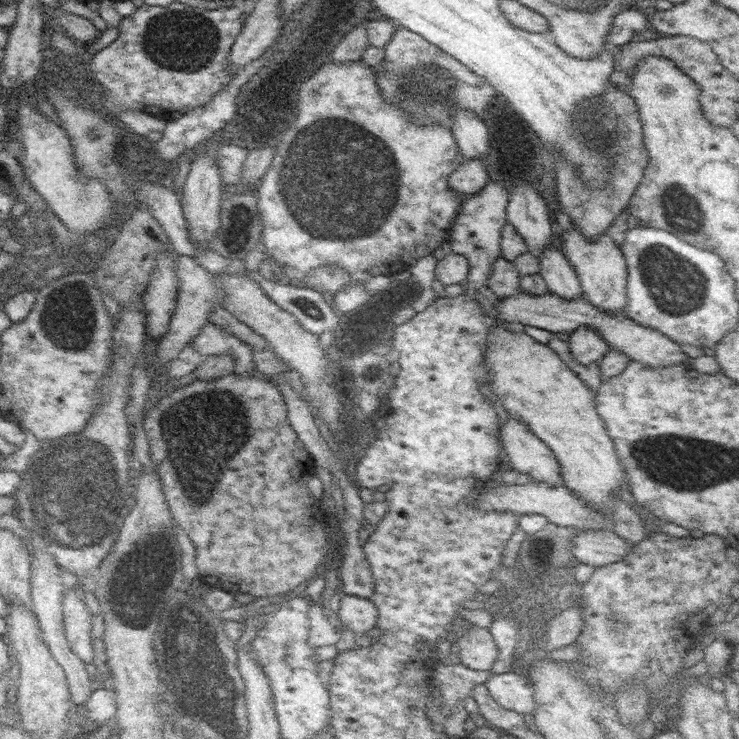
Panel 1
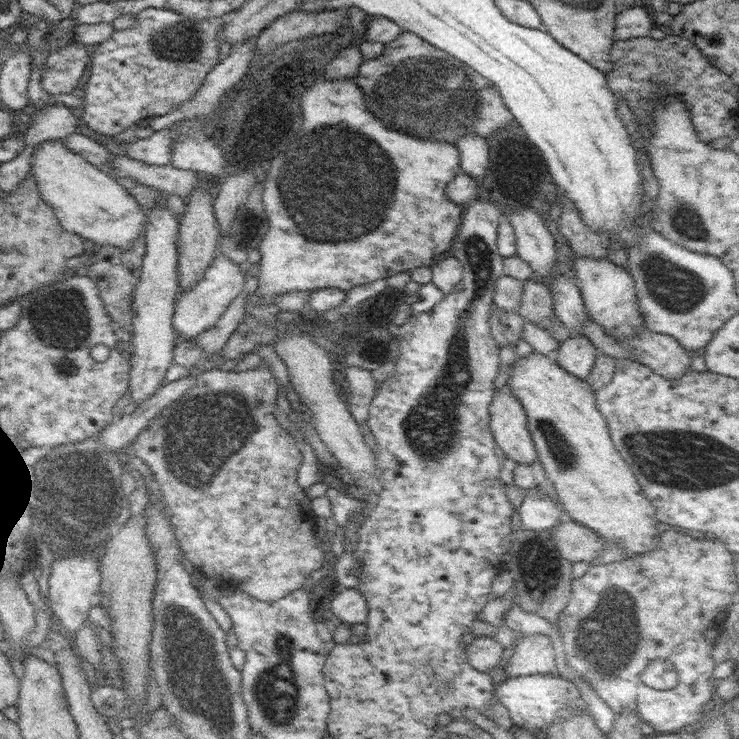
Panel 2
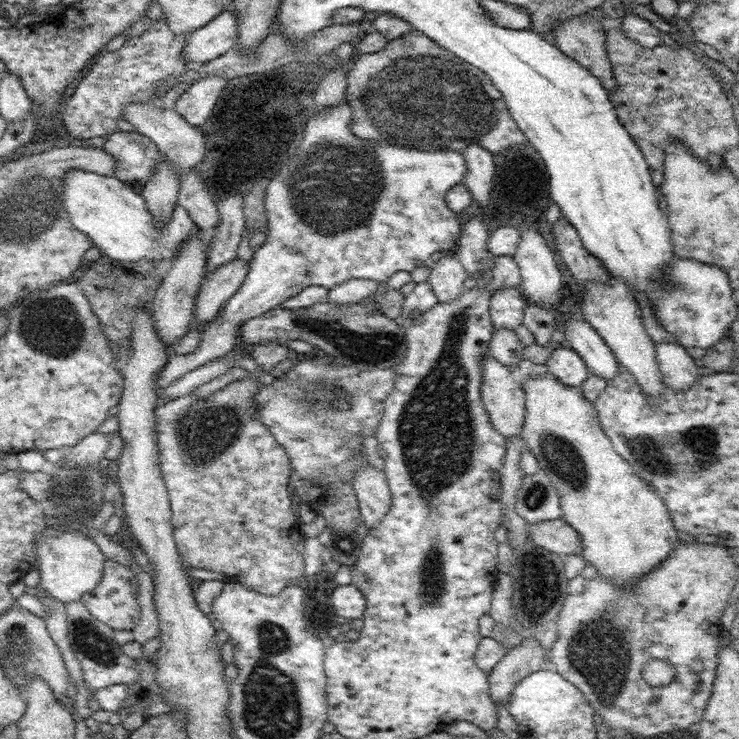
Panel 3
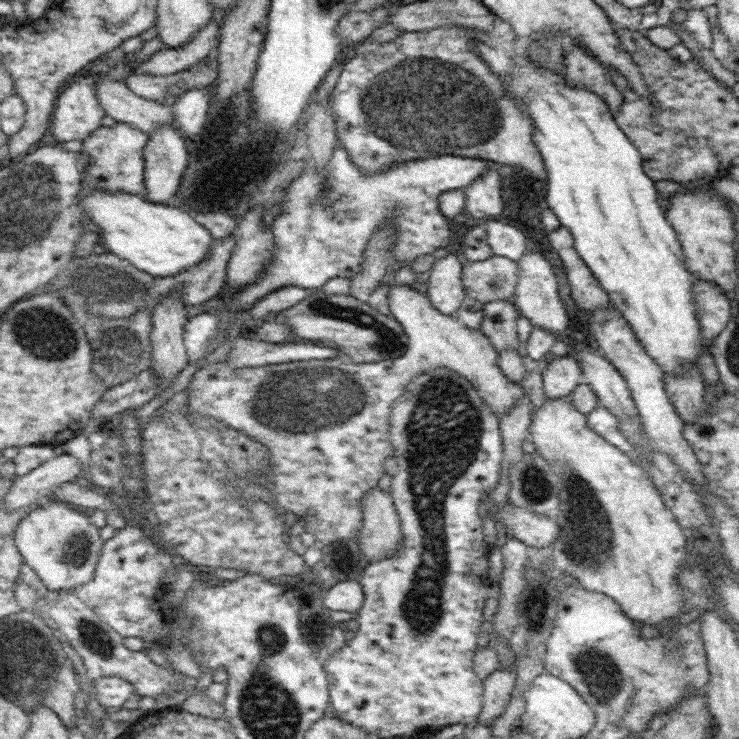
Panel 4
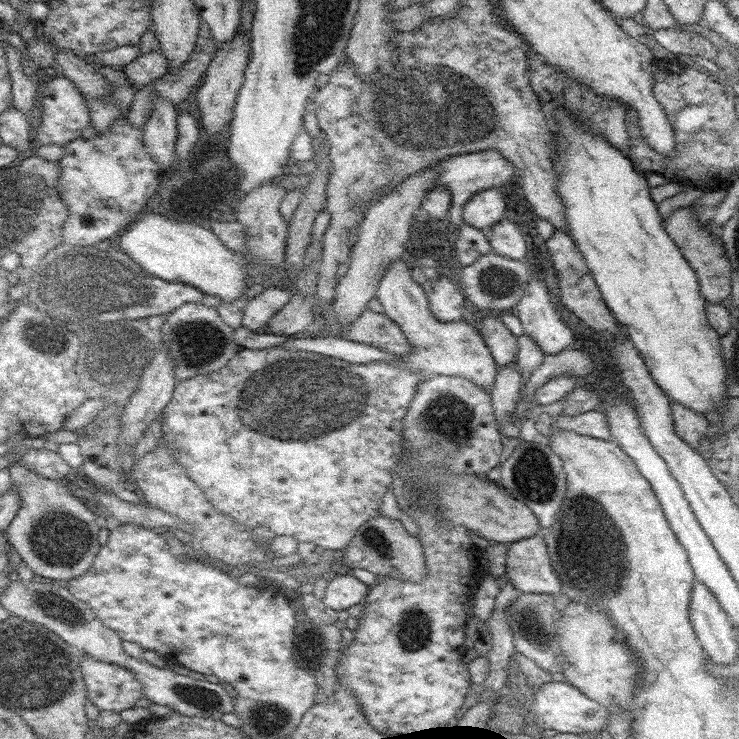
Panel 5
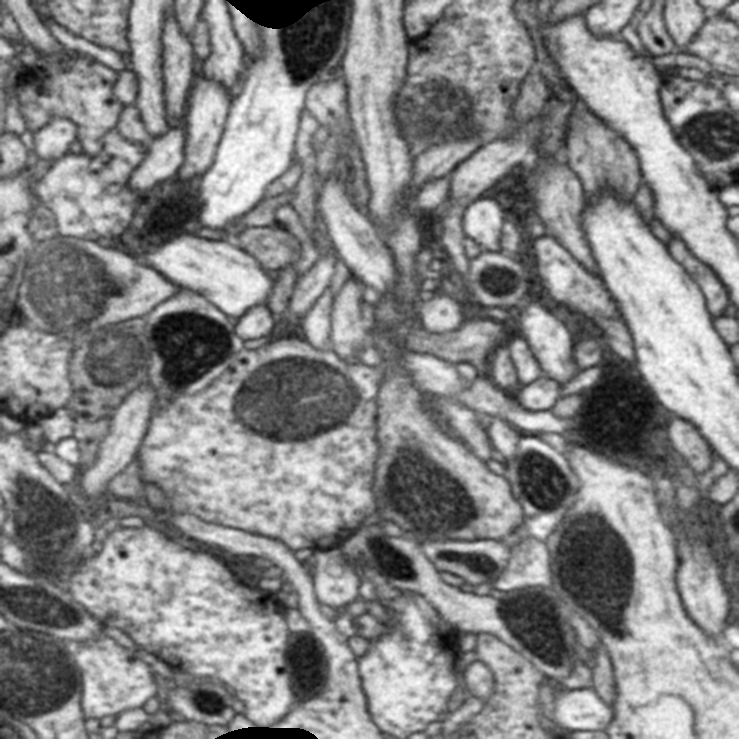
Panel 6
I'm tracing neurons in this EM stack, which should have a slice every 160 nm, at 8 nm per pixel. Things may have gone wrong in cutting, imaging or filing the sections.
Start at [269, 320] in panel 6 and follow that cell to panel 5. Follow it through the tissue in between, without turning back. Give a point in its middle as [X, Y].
[260, 310]

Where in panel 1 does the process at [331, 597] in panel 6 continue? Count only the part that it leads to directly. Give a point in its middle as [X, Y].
[357, 613]

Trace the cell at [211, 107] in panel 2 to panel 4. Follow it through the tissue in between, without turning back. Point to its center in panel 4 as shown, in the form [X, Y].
[191, 110]

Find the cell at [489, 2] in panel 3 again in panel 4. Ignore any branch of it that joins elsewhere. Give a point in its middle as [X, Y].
[444, 9]

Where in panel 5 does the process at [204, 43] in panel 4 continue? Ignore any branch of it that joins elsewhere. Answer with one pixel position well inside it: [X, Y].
[146, 69]

